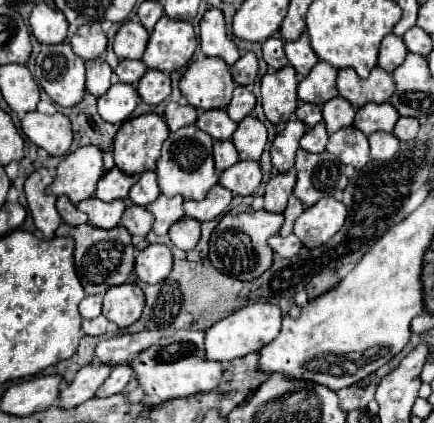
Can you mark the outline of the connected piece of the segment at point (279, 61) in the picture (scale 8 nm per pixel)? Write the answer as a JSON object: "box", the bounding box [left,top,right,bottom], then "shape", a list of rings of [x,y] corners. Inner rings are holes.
{"box":[263,38,289,70],"shape":[[[269,38],[267,42],[263,42],[263,60],[267,62],[267,66],[271,70],[285,68],[289,62],[287,62],[287,56],[283,52],[283,40]]]}

